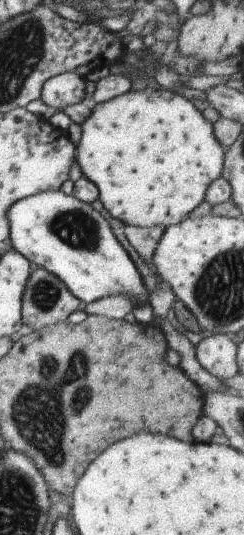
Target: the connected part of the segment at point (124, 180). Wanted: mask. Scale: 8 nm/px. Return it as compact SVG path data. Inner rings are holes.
M146 87L144 90L135 90L135 92L128 91L113 100L107 100L103 104L93 105L94 108L89 114L89 118L81 124L83 132L77 144L77 164L81 168L83 177L91 180L95 187L98 189L98 200L104 207L104 210L110 217L123 222L126 226L137 226L137 228L149 228L151 226L165 226L166 228L175 224L181 224L197 206L203 202L205 190L211 184L211 180L221 178L223 174L223 166L225 162L226 150L217 141L214 136L212 123L206 120L202 113L197 110L192 101L187 100L185 96L176 94L167 90L153 90Z

